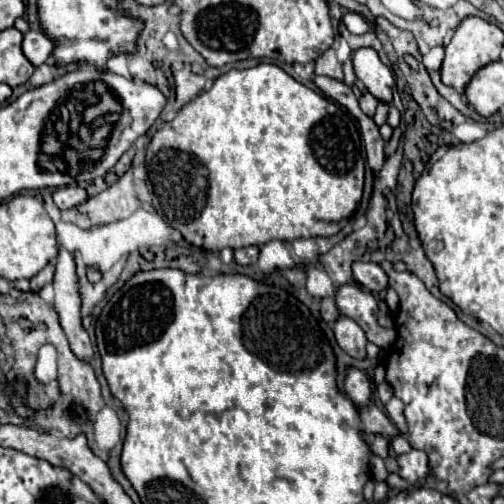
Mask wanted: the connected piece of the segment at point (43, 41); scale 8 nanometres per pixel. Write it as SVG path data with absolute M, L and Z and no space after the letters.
M29 31L23 35L23 55L37 67L43 65L53 51L53 41L43 31Z

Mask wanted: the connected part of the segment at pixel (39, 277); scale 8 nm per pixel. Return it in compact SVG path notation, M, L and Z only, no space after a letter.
M49 263L45 269L41 269L41 271L31 279L31 291L37 293L37 291L41 291L45 285L53 283L53 275L55 275L55 265Z

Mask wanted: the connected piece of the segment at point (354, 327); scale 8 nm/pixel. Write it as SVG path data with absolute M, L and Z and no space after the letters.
M339 317L339 319L335 321L333 331L335 331L335 339L337 339L339 347L341 347L345 353L349 353L349 355L355 357L355 359L365 359L365 355L367 355L367 353L365 353L365 343L367 343L367 339L365 339L363 329L361 329L353 319L349 319L349 317Z

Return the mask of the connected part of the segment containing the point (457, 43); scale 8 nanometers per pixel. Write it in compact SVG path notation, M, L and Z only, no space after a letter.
M467 17L457 27L451 43L445 47L445 59L441 67L441 81L457 91L463 91L469 83L469 79L485 65L499 59L499 53L503 49L503 31L495 23L487 23L481 17Z

